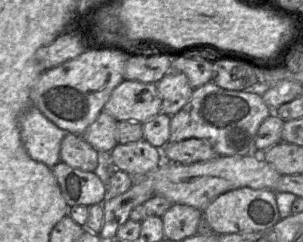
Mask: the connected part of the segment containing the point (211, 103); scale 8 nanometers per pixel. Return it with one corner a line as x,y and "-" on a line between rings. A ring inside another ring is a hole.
212,81
194,88
188,103
171,116
169,142
197,138
209,142
219,156
253,156
257,131
273,112
261,95
262,91
224,89

